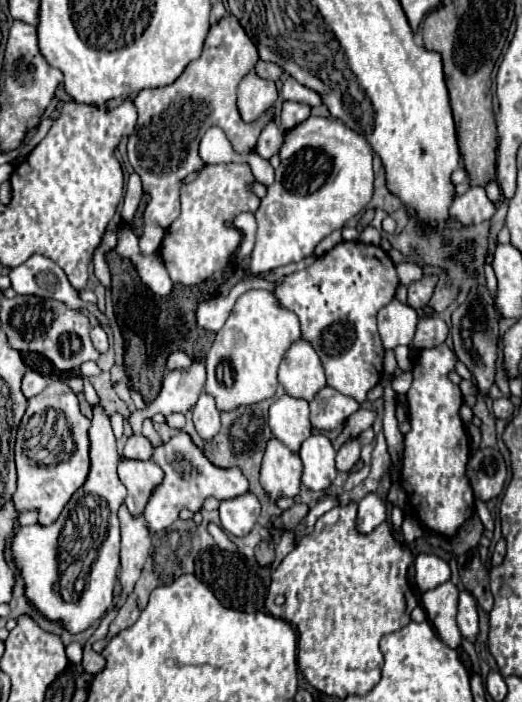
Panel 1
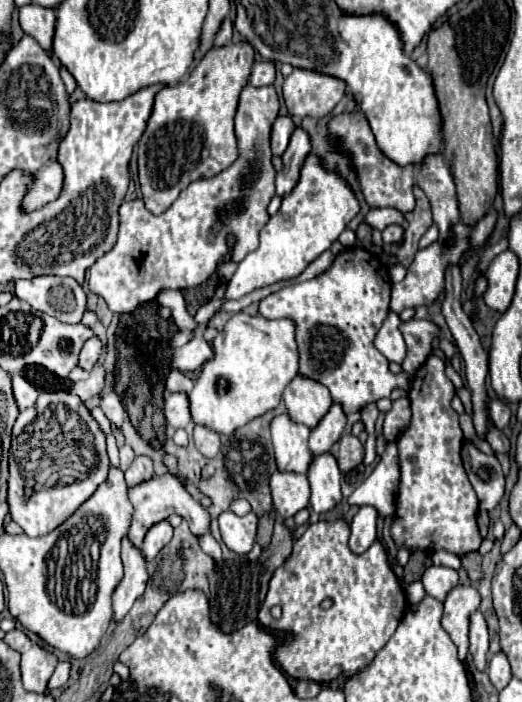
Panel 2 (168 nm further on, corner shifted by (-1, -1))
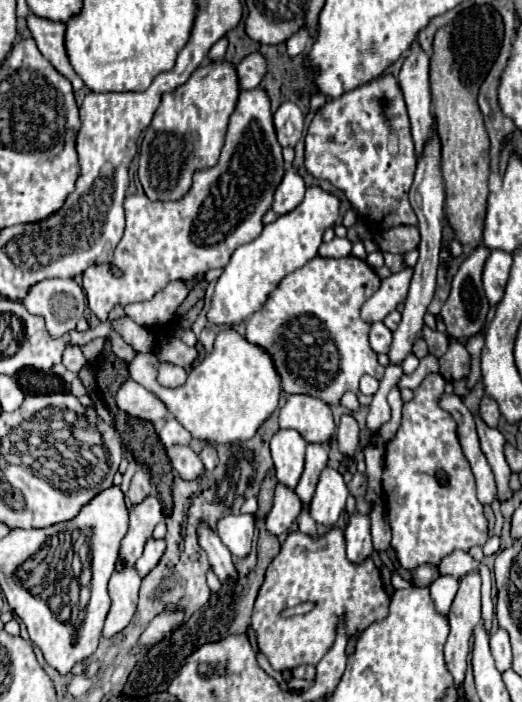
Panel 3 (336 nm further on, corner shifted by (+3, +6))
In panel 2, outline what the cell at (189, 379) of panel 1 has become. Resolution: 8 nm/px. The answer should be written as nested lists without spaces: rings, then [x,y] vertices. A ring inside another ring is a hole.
[[[172,393],[170,397],[166,397],[164,401],[164,417],[166,423],[172,427],[186,427],[192,417],[188,415],[188,397],[186,393]]]

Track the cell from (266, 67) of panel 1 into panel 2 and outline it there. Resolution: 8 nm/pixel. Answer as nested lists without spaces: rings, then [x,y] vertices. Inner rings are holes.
[[[256,61],[252,65],[252,75],[250,75],[250,85],[252,87],[264,87],[264,85],[272,85],[274,83],[274,75],[276,69],[270,61]]]

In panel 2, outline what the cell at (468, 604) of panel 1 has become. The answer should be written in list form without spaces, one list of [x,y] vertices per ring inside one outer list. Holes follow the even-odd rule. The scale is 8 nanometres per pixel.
[[[480,611],[470,619],[470,653],[474,657],[474,665],[478,671],[486,671],[488,667],[488,629]]]

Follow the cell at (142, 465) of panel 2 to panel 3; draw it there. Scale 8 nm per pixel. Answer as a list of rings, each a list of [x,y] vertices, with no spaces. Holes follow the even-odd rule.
[[[138,468],[136,472],[134,472],[134,476],[132,476],[132,480],[130,480],[130,488],[128,488],[128,500],[132,502],[132,504],[138,504],[138,502],[142,502],[148,494],[152,492],[152,488],[150,488],[150,474],[148,474],[148,470],[144,470],[144,468]]]

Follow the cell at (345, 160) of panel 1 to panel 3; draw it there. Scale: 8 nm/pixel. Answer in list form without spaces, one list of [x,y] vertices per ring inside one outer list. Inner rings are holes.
[[[308,186],[304,200],[292,212],[266,224],[256,240],[236,248],[228,266],[216,282],[208,320],[226,328],[248,320],[250,314],[254,314],[262,306],[266,296],[278,286],[278,282],[288,272],[302,268],[308,260],[312,260],[318,254],[322,236],[328,228],[334,226],[334,222],[338,220],[338,212],[340,200],[334,194],[324,192],[320,186]]]

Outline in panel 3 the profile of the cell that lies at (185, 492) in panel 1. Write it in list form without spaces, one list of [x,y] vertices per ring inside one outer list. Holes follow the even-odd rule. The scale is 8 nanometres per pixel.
[[[150,538],[148,542],[146,542],[146,546],[144,546],[144,552],[142,552],[142,556],[140,556],[140,560],[136,562],[136,570],[138,570],[138,574],[140,576],[146,576],[156,564],[158,564],[158,560],[160,560],[160,556],[164,554],[164,548],[166,548],[166,544],[164,544],[164,540],[156,540],[156,538]]]

